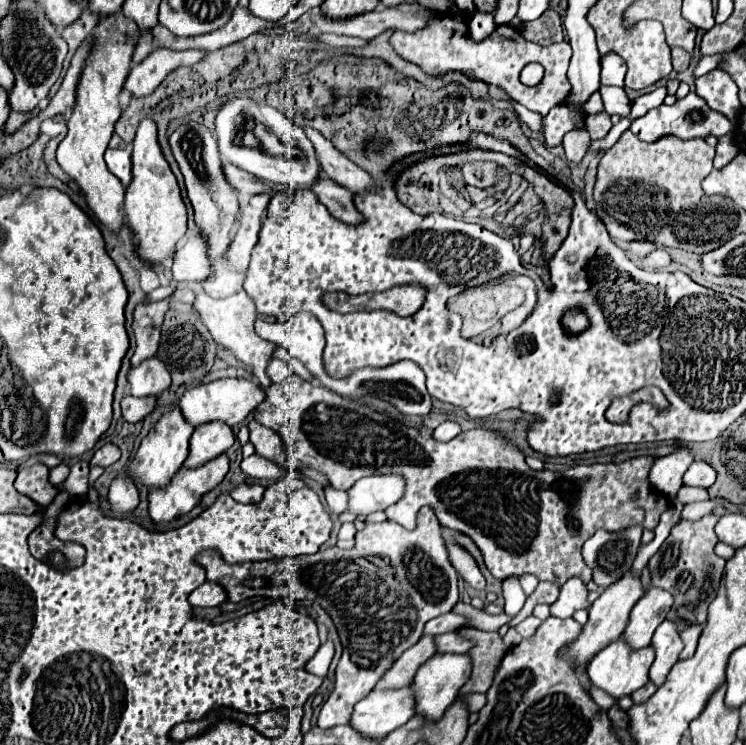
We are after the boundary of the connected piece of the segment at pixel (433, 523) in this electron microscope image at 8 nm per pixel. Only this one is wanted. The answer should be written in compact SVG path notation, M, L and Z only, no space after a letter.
M422 507L418 511L418 525L414 531L408 531L394 521L384 521L376 525L366 525L362 531L358 531L356 537L358 541L362 541L362 555L358 547L348 549L348 551L330 547L330 549L322 549L312 555L300 555L300 557L288 557L288 559L246 561L246 563L230 565L222 559L220 553L216 553L216 563L208 561L204 565L206 579L226 587L230 595L236 595L236 591L242 587L242 581L246 577L266 577L270 581L278 581L280 577L280 581L286 583L290 591L296 591L296 599L318 601L320 607L324 607L330 613L338 629L344 653L336 667L334 691L330 693L328 701L322 705L322 711L318 717L320 729L330 729L330 727L348 723L354 705L376 687L382 675L392 667L392 663L406 649L418 643L426 621L452 611L452 607L458 601L458 573L448 559L448 549L442 539L442 529L432 509Z

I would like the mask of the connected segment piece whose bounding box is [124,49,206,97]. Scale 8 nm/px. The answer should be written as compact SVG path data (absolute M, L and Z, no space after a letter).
M158 49L154 55L148 55L140 65L132 67L128 73L128 79L124 83L124 89L130 91L132 97L144 97L150 95L168 73L172 73L176 67L182 65L194 65L200 59L204 59L206 51L168 51Z

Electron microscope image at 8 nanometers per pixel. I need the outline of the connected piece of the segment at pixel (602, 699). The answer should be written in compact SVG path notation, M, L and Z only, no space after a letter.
M590 685L590 695L592 695L592 699L604 709L604 711L608 711L616 701L610 697L610 695L606 695L604 691L600 691L598 687L594 687L594 685Z

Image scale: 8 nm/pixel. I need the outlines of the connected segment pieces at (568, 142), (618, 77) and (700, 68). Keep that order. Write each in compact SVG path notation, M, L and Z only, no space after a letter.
M574 129L566 133L562 145L569 162L580 163L590 145L591 138L587 130Z
M606 55L602 59L602 85L624 87L626 67L618 55Z
M702 57L700 61L698 61L698 65L694 67L694 79L696 77L702 77L702 75L706 75L706 73L710 73L712 69L716 69L716 59L712 59L712 57Z

